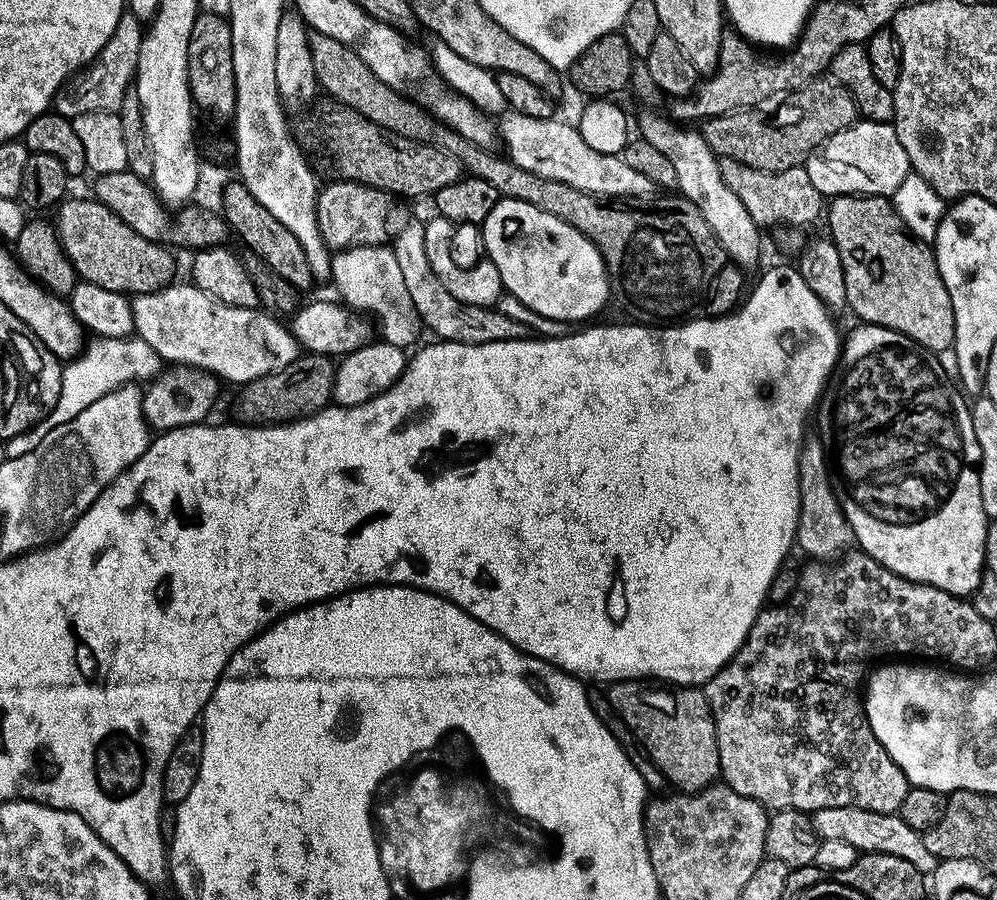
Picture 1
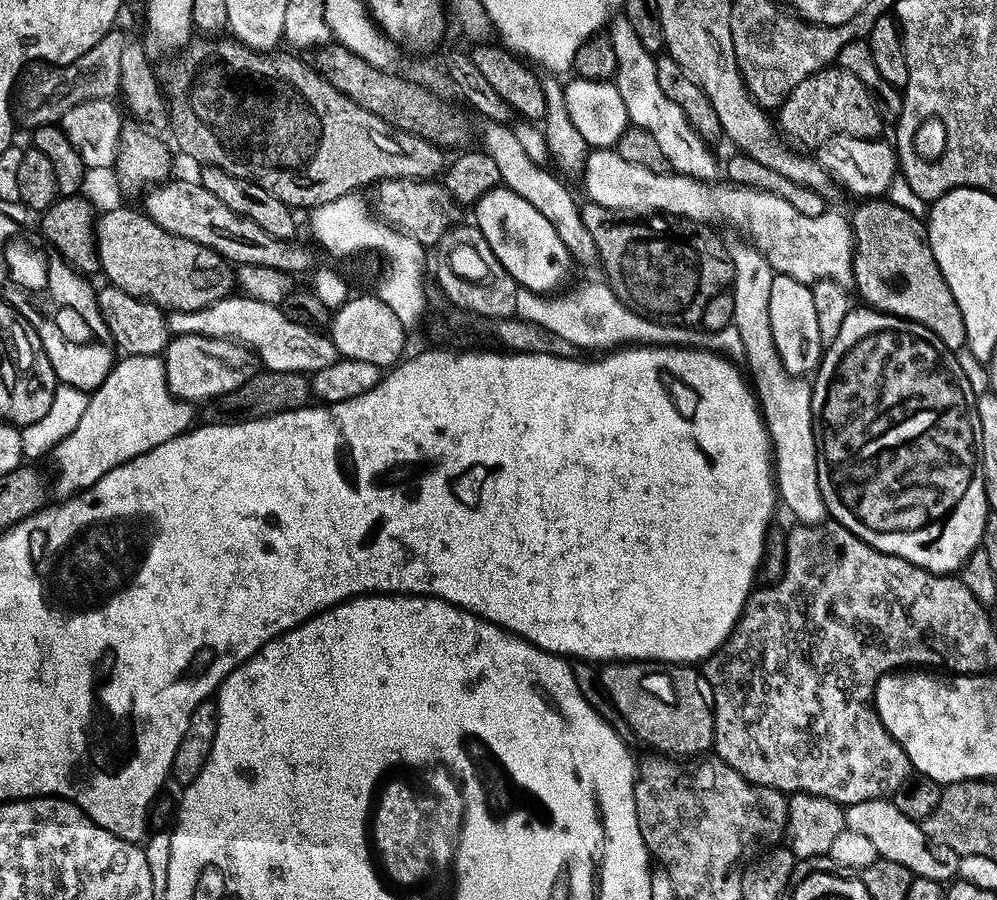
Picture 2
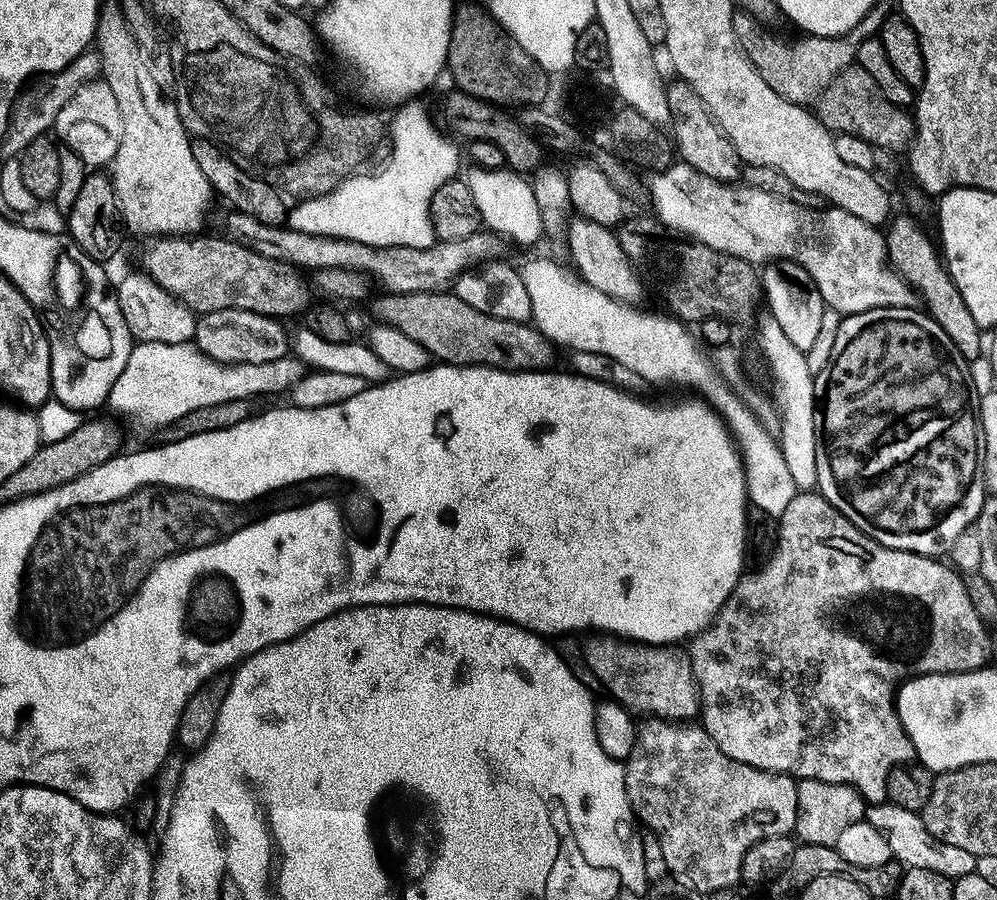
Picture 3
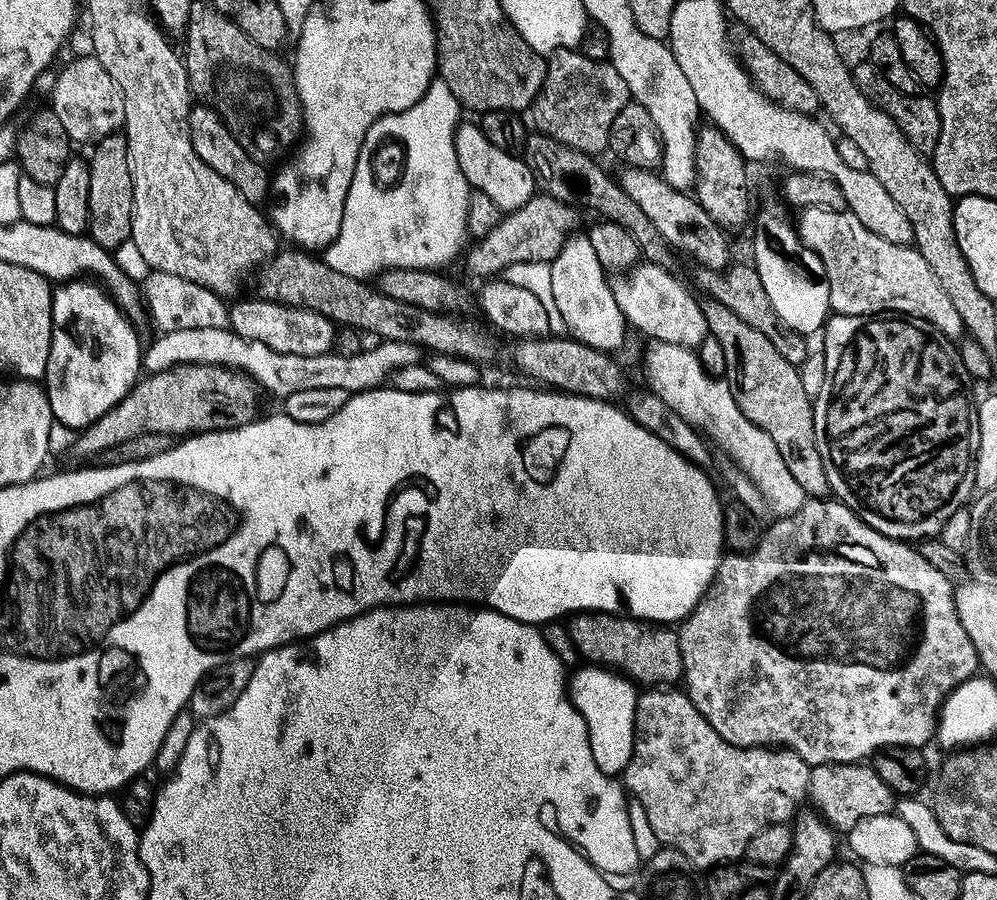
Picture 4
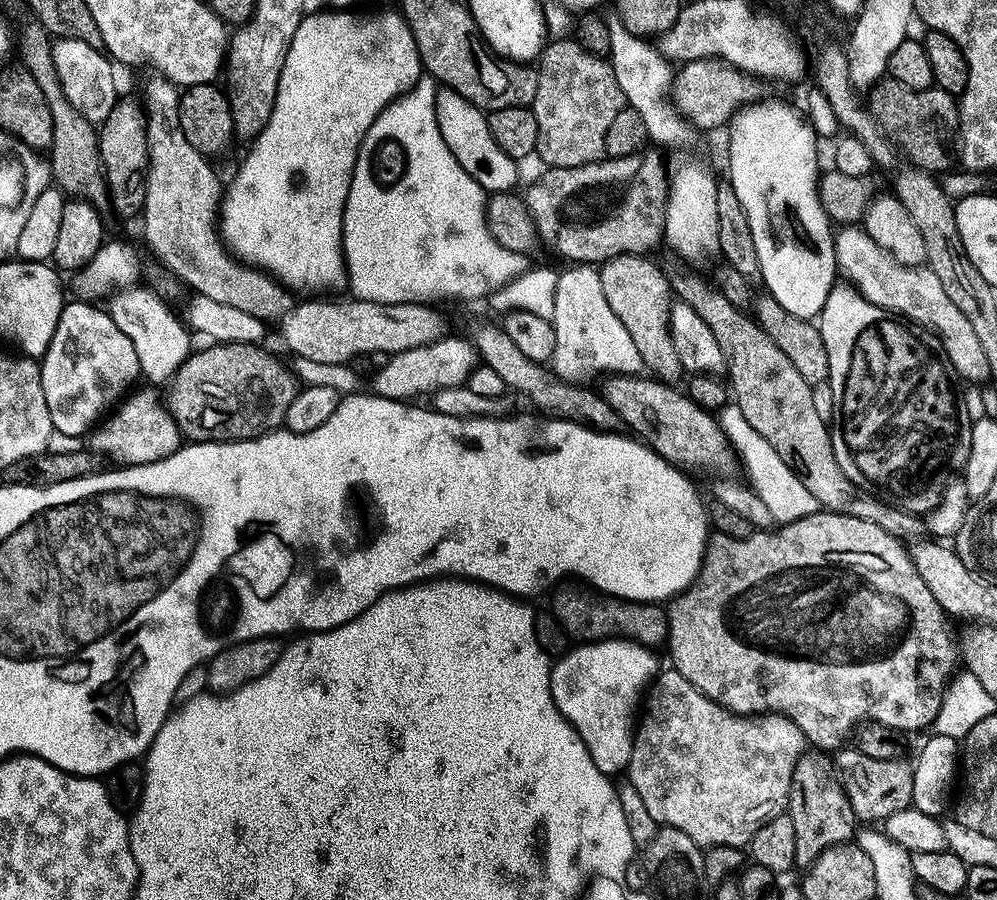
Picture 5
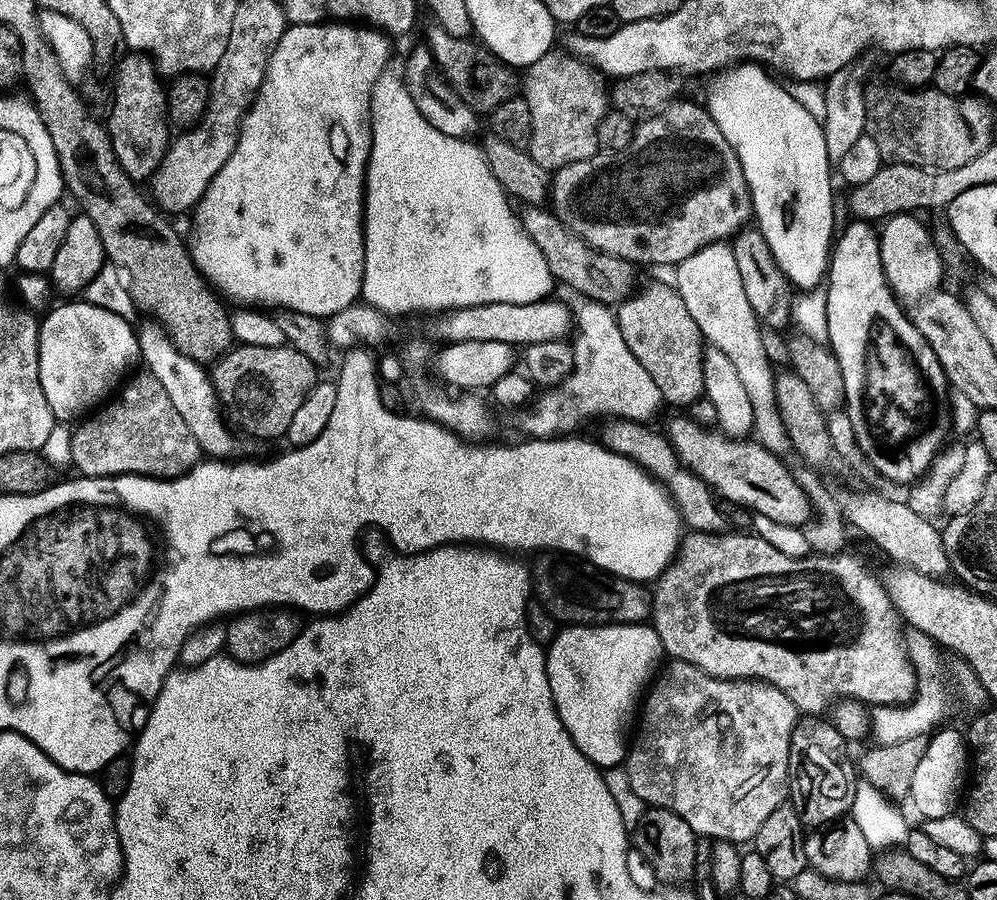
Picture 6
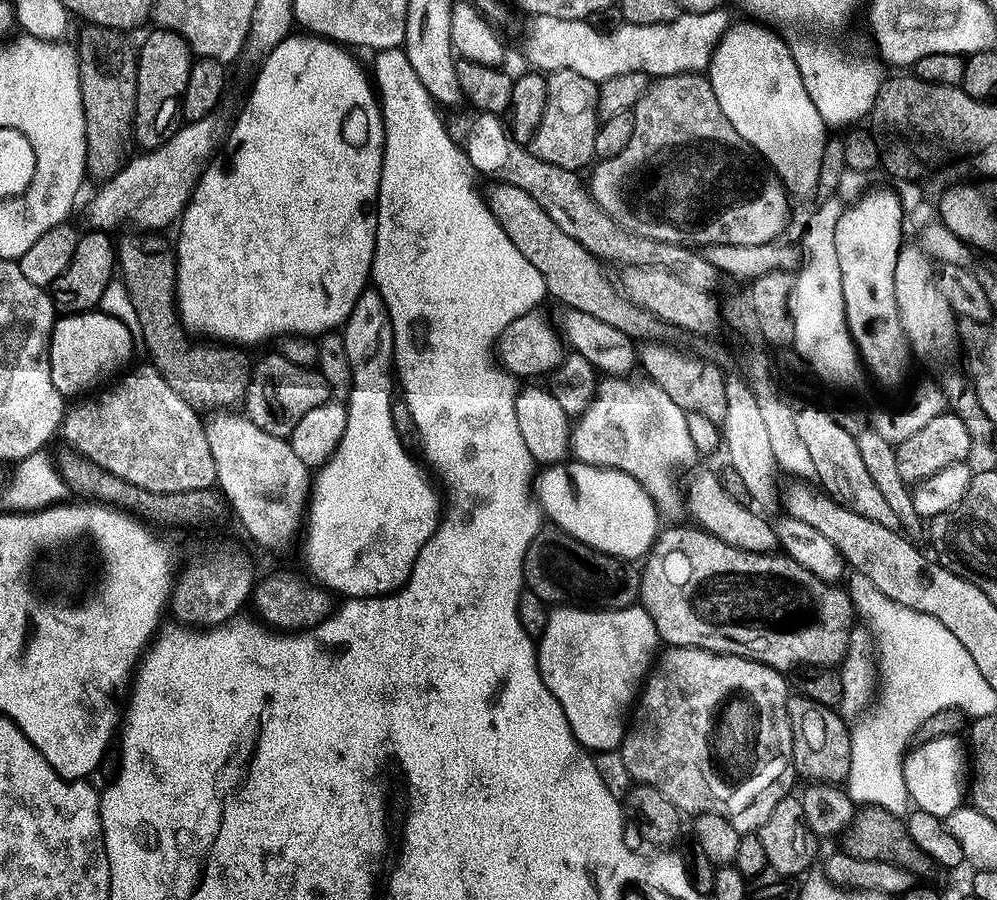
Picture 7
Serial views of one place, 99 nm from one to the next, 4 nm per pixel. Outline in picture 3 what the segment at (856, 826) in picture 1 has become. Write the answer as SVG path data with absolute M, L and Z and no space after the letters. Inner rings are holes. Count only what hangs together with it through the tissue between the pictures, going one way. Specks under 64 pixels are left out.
M885 802L871 805L867 809L866 819L886 837L893 857L897 861L900 859L901 865L935 870L938 874L946 874L952 881L962 878L962 874L976 871L977 856L969 854L967 850L962 850L958 846L950 846L946 842L935 840L926 830L919 811L912 812L909 809L903 809L900 805Z

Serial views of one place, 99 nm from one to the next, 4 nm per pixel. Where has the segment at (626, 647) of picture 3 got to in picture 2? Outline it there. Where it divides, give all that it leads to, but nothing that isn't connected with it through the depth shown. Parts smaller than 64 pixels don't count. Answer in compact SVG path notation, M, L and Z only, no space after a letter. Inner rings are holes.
M622 660L605 663L600 668L600 677L602 686L606 686L618 714L622 714L622 718L626 718L632 736L640 739L644 744L649 744L652 747L649 749L669 758L684 758L680 756L700 758L707 753L704 752L707 748L709 751L713 747L716 738L716 719L712 705L712 691L710 682L699 667L661 666L656 662Z

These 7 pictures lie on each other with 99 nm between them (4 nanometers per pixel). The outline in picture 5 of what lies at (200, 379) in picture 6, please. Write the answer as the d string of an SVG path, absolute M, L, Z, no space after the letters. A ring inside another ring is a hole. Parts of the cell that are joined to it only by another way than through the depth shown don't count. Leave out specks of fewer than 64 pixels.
M140 287L121 288L112 292L112 301L106 304L106 311L112 317L114 326L118 326L118 330L122 330L126 338L130 338L130 346L134 346L134 354L138 354L141 373L145 377L148 375L152 380L168 382L193 351L193 337L185 321L181 317L179 320L168 309L167 302L158 293Z

